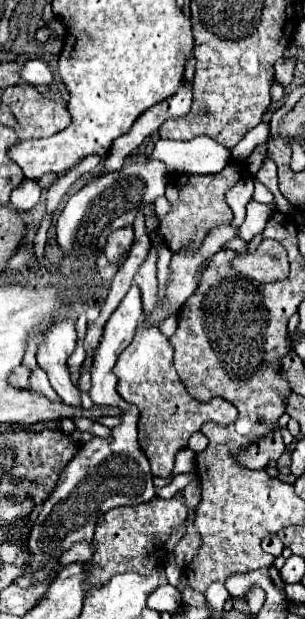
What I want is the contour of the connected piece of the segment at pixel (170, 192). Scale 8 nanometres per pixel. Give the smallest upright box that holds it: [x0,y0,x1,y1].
[160,160,242,254]

